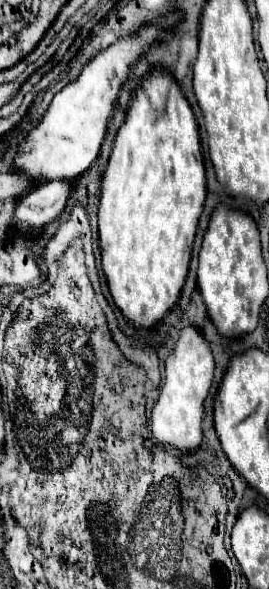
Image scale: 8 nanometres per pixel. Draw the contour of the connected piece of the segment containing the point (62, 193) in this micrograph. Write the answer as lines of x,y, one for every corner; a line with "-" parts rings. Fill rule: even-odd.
58,179
54,183
42,183
18,201
16,219
30,227
44,227
52,223
66,207
76,181

